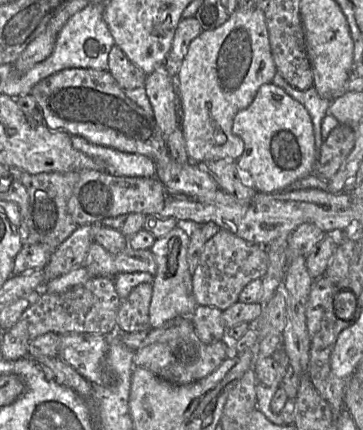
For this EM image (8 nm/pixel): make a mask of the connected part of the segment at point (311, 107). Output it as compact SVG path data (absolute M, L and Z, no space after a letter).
M278 72L275 73L272 83L286 91L286 93L300 102L308 111L313 124L317 160L323 141L321 135L322 120L328 114L331 100L319 96L314 86L307 90L298 90L294 88L287 83Z

